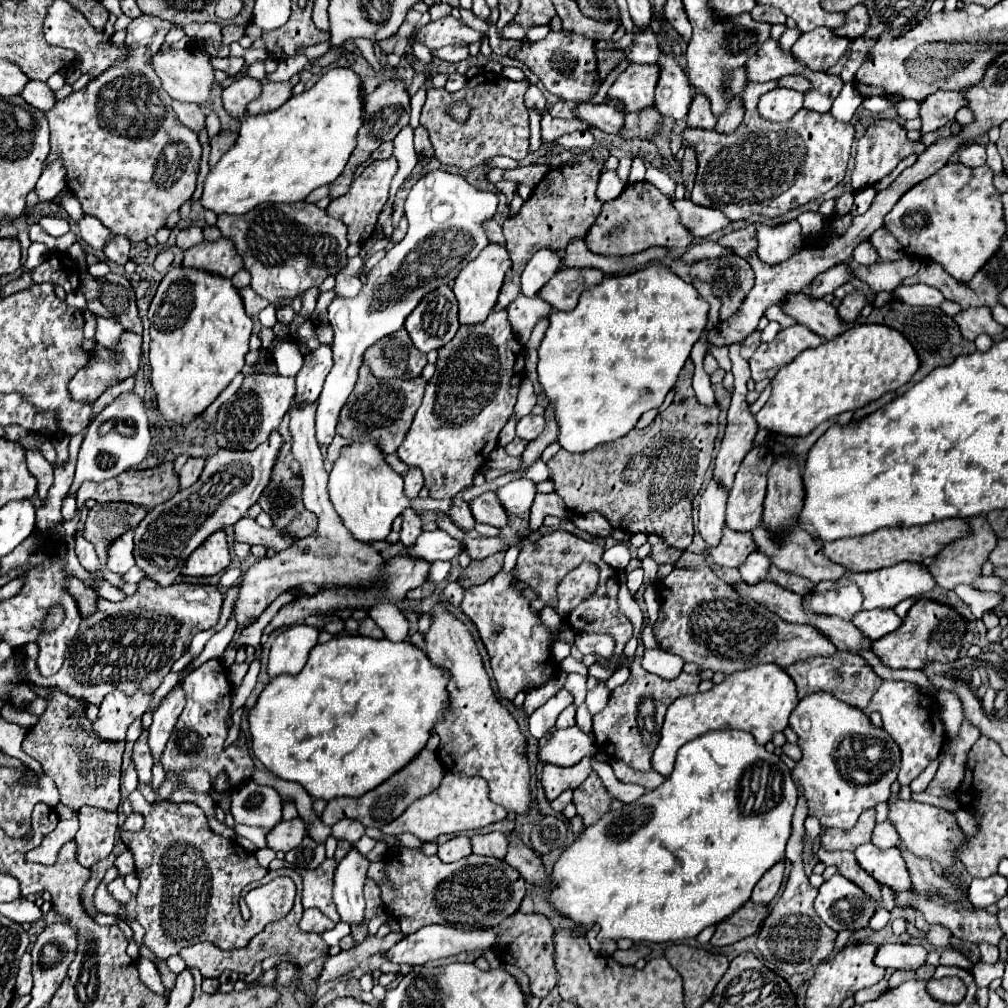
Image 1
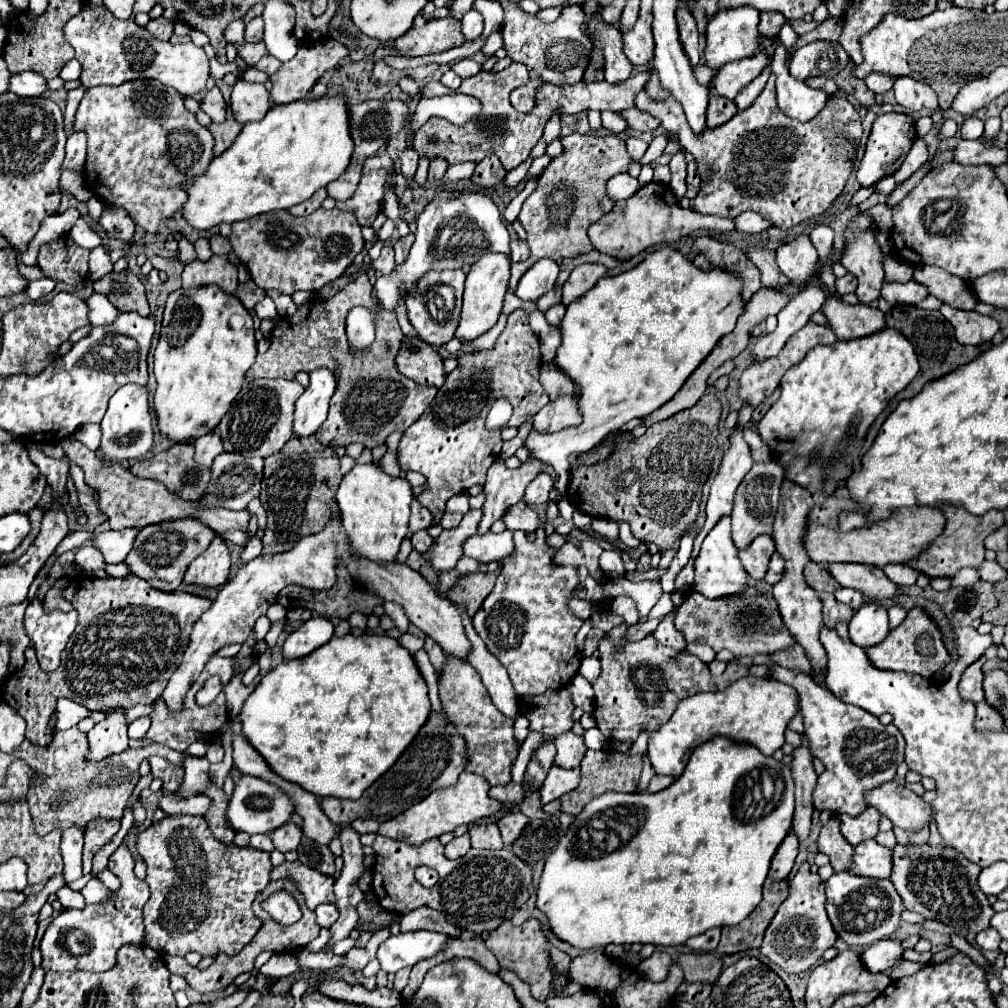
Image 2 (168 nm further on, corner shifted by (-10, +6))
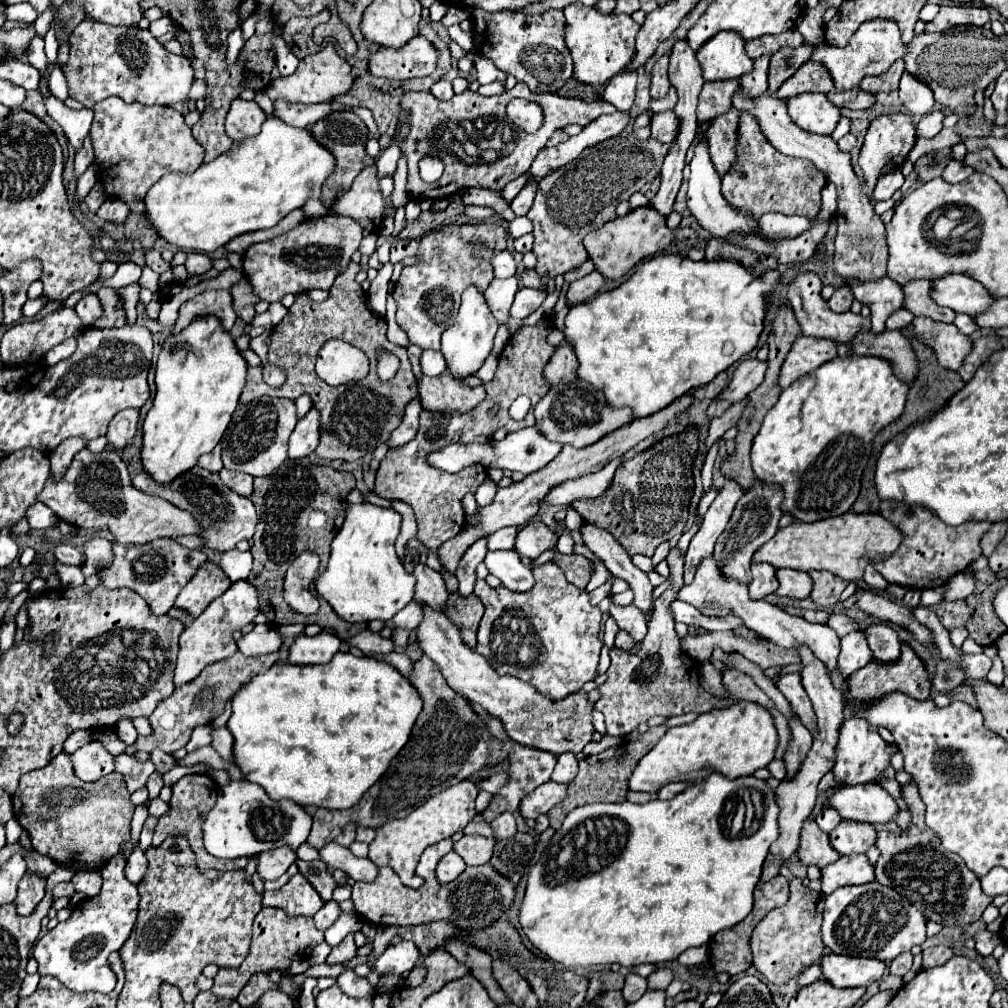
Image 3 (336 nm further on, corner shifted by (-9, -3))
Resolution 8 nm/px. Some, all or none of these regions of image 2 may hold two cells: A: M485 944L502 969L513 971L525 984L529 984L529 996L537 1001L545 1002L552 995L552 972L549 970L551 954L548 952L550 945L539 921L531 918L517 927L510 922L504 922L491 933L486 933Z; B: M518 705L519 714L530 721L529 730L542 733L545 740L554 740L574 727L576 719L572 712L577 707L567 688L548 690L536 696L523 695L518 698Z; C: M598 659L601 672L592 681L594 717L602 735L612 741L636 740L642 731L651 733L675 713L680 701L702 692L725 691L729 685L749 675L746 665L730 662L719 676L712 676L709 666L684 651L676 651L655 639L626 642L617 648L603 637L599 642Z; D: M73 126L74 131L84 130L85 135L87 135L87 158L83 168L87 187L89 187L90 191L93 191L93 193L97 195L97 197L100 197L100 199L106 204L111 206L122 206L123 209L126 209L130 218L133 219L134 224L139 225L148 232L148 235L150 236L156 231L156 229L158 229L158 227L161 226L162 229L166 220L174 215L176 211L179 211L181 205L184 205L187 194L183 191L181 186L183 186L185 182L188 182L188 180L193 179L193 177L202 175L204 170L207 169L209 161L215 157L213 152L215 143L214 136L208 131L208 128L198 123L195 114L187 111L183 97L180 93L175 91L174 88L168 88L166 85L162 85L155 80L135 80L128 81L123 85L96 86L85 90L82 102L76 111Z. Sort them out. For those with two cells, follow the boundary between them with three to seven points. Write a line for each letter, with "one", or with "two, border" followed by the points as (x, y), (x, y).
A: one
B: one
C: one
D: one

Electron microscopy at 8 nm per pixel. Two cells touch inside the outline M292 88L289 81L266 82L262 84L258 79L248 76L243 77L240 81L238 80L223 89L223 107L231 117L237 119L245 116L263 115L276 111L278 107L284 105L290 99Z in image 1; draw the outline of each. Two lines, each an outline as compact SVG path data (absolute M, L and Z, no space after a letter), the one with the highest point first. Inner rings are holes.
M243 77L229 85L222 92L223 107L233 118L245 117L245 111L250 102L259 97L263 84L258 79Z
M289 81L266 82L259 97L247 106L245 116L263 115L276 111L290 99L292 88Z

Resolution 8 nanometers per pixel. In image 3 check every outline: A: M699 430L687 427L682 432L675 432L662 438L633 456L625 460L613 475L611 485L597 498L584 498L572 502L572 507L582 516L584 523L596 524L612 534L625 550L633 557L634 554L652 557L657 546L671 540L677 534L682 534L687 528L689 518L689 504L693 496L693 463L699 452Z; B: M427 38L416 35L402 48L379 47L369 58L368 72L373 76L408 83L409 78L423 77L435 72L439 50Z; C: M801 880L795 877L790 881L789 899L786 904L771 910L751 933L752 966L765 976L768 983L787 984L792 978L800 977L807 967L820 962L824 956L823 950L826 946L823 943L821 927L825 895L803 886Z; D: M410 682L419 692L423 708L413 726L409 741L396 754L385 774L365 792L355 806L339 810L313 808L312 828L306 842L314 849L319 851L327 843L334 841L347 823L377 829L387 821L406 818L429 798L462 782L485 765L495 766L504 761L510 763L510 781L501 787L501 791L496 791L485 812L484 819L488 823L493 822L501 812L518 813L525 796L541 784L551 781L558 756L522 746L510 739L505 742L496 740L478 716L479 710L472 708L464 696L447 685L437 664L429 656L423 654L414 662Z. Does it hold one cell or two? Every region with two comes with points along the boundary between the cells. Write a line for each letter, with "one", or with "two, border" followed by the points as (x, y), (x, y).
A: one
B: one
C: one
D: one

